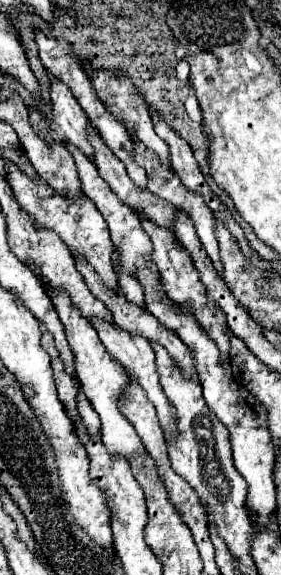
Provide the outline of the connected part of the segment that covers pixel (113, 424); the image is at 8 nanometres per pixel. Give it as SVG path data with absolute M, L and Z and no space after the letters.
M50 296L54 302L54 308L64 324L66 330L66 340L76 356L76 372L78 372L78 380L82 380L84 392L90 400L90 404L94 406L94 410L98 412L100 420L102 420L102 442L108 450L108 454L112 456L112 460L126 460L130 462L132 456L138 452L142 454L144 442L140 440L136 428L128 422L128 418L122 414L120 410L120 398L128 388L128 378L126 372L122 372L122 368L118 368L118 364L114 364L112 356L106 352L104 344L100 342L96 330L86 324L86 320L82 320L82 316L78 316L78 312L74 312L74 308L70 308L70 300L66 300L66 296Z

